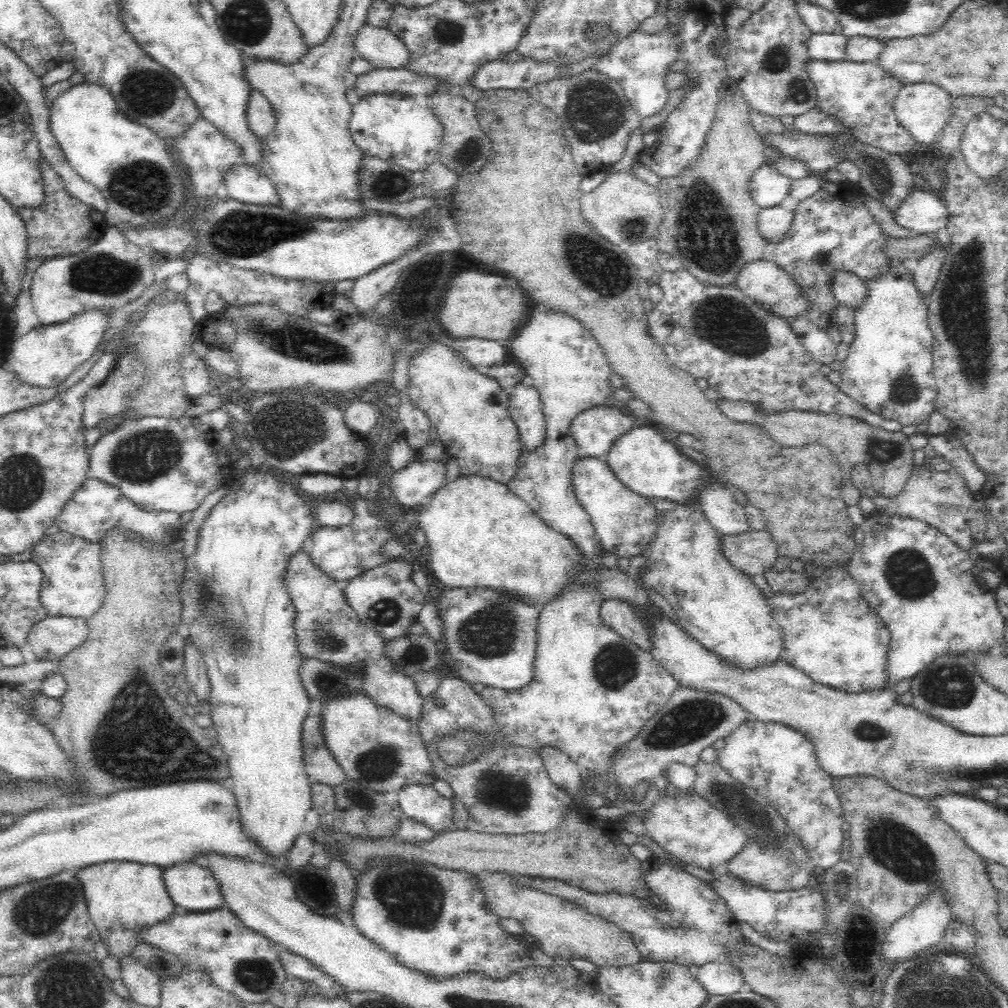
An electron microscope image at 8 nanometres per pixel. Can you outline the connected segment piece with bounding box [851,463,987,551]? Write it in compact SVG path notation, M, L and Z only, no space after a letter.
M927 463L920 465L919 468L915 466L912 466L912 474L906 487L892 497L884 497L873 489L869 470L865 464L856 465L851 470L852 483L863 496L871 498L875 504L875 513L917 518L943 532L962 550L972 550L980 540L984 540L987 526L982 505L972 498L964 478L952 468L942 472L934 471Z

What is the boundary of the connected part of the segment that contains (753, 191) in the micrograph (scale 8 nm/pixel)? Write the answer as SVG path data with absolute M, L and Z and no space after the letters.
M764 164L748 182L751 198L760 210L779 206L789 196L792 181L771 165Z

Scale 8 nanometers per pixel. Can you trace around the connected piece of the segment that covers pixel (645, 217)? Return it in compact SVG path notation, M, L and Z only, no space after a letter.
M630 170L615 172L606 175L604 182L582 196L580 202L582 216L588 224L608 242L620 246L624 242L638 244L647 239L655 239L663 221L663 207L657 187L642 181Z

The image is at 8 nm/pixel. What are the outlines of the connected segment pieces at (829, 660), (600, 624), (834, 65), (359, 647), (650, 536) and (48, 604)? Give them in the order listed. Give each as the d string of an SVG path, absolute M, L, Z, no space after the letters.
M831 567L827 572L822 573L821 577L814 578L808 588L804 590L804 593L790 594L790 593L776 593L773 597L767 599L770 608L772 608L772 614L774 620L778 622L783 637L783 650L781 651L781 659L788 664L791 664L794 668L801 670L806 677L809 677L812 681L829 687L830 689L837 689L849 694L862 694L862 692L870 690L888 690L887 676L887 654L889 651L889 644L891 641L890 631L885 627L881 618L866 604L866 601L862 598L859 586L854 582L854 579L850 576L850 573L845 567Z
M568 585L561 593L558 593L554 598L547 601L539 613L537 648L532 681L526 684L526 687L523 687L520 691L501 691L490 687L477 688L481 698L487 702L487 705L491 708L491 712L493 712L494 717L497 719L498 729L500 729L500 737L497 739L504 738L504 741L510 743L510 745L522 746L525 749L534 750L538 754L540 754L542 748L558 748L561 752L570 756L570 761L576 764L585 780L588 779L590 774L598 774L598 776L606 776L607 774L610 778L614 754L618 754L620 748L628 746L636 738L635 736L641 731L641 728L648 723L650 718L654 718L666 706L674 690L678 688L676 680L664 667L654 660L654 657L650 653L639 649L632 640L627 641L625 638L622 638L602 621L600 606L602 606L602 602L604 601L602 595L600 595L600 591L594 585Z
M810 59L806 71L808 71L808 78L810 78L816 89L816 107L824 113L838 118L848 131L855 132L855 136L860 142L905 157L909 157L918 151L914 137L904 127L900 126L894 114L893 104L898 91L902 88L902 83L882 70L882 67L876 61L859 63L846 59L840 60L840 62Z
M303 549L294 553L288 561L285 574L286 590L295 608L294 630L297 649L303 659L317 658L339 668L350 670L352 666L363 668L362 689L378 706L402 715L418 724L422 716L423 699L411 677L394 669L384 653L384 640L379 633L368 630L361 623L354 609L346 602L344 588L347 581L337 581L323 573L312 563Z
M578 458L572 468L574 493L588 513L604 551L618 558L638 556L656 538L656 507L649 498L634 493L618 481L603 458Z
M59 531L44 536L31 551L31 561L42 569L40 602L47 616L66 615L88 620L98 612L105 596L100 543Z

